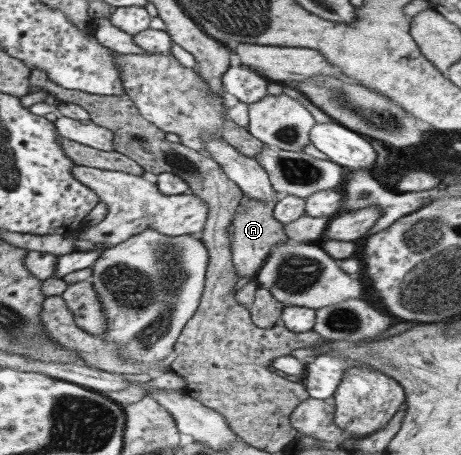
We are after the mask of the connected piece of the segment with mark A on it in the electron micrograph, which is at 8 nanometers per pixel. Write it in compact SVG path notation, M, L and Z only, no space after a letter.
M245 196L233 217L233 229L231 237L231 253L236 274L242 278L246 276L248 280L256 280L259 270L263 267L265 260L271 253L271 248L290 239L284 230L284 224L278 222L273 217L273 210L278 200L260 202L250 196Z

